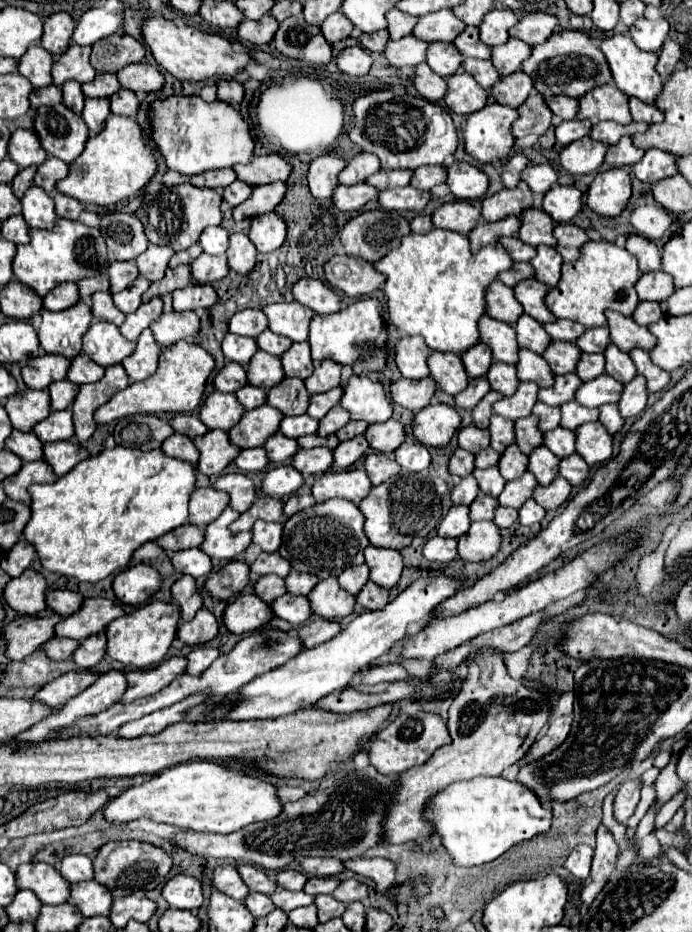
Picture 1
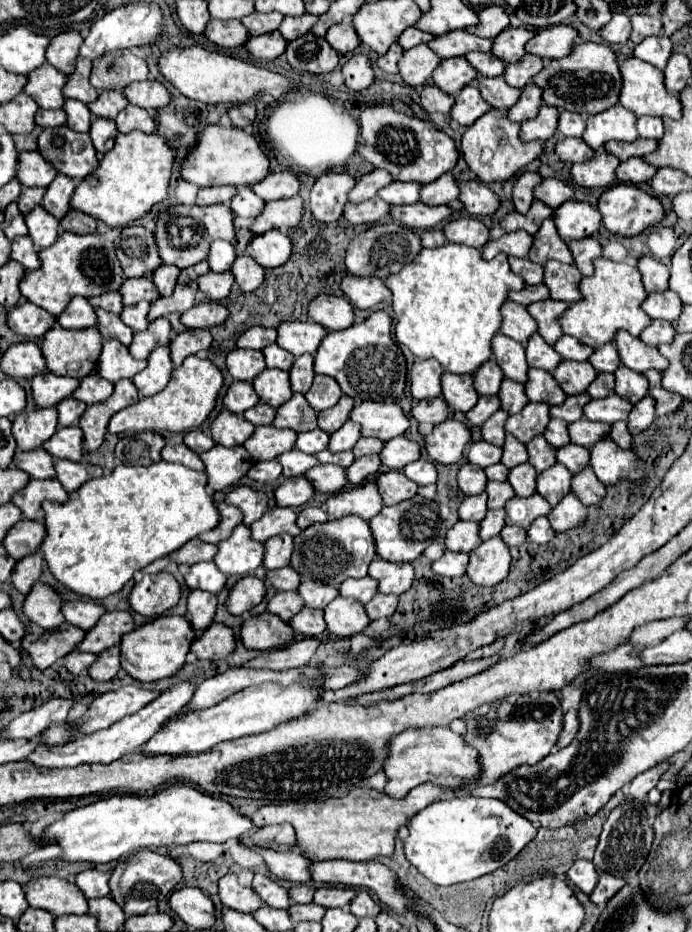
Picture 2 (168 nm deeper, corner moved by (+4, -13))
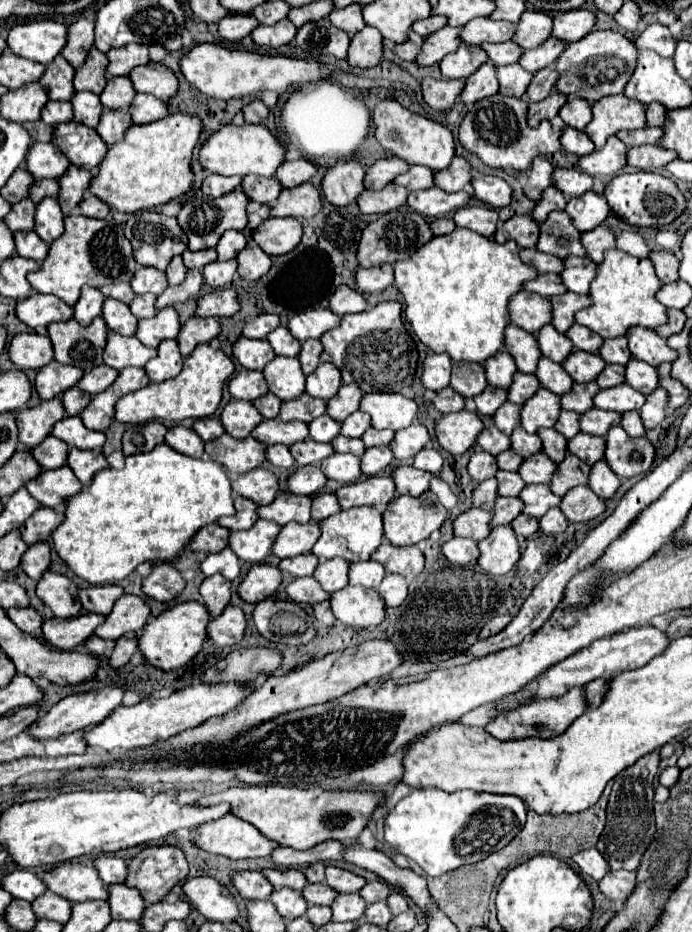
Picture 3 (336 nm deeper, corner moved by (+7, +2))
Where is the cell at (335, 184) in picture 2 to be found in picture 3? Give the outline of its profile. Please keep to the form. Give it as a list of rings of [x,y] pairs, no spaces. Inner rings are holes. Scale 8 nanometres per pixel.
[[[355,160],[337,162],[333,168],[327,170],[321,182],[327,202],[335,206],[347,206],[355,202],[355,198],[365,190],[363,176],[365,176],[365,170],[361,168],[359,162]]]

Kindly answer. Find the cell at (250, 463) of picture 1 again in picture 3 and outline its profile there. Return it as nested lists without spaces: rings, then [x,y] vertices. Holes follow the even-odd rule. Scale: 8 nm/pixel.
[[[283,444],[267,446],[267,450],[265,450],[265,460],[271,462],[273,466],[277,466],[277,468],[291,468],[293,462],[295,462],[293,456],[291,456],[291,452],[289,452],[289,448],[283,446]]]

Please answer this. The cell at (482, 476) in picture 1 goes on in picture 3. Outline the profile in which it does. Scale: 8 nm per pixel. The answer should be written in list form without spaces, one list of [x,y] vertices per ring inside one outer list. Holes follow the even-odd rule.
[[[499,470],[495,474],[497,482],[499,482],[499,496],[517,496],[521,492],[521,488],[525,486],[525,482],[521,480],[521,476],[517,472],[507,472],[507,470]]]

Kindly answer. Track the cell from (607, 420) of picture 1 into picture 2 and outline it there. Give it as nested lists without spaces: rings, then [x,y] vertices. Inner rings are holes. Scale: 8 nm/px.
[[[626,421],[612,425],[610,437],[612,437],[612,441],[616,441],[622,449],[630,449],[630,447],[632,447],[632,435],[630,435],[630,431],[628,431],[628,423],[626,423]]]

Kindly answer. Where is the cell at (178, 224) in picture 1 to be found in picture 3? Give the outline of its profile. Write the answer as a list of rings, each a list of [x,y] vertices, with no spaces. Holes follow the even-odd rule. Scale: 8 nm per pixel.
[[[233,190],[229,196],[221,196],[221,198],[209,198],[209,196],[189,198],[189,202],[183,204],[181,214],[177,216],[177,222],[181,224],[181,230],[189,238],[189,250],[213,248],[219,242],[221,234],[229,228],[243,230],[245,224],[247,224],[247,214],[245,214],[247,202],[249,200],[247,200],[243,190]]]

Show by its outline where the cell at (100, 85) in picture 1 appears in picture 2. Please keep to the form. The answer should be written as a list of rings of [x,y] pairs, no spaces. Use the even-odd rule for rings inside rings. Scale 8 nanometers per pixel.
[[[100,91],[100,97],[96,103],[90,103],[90,111],[96,117],[104,119],[116,119],[116,115],[128,105],[128,99],[124,103],[124,93],[122,91]]]

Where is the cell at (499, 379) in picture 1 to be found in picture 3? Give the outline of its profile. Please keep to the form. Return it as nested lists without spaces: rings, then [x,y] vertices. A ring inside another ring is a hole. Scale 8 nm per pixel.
[[[517,372],[517,376],[513,376],[513,384],[509,386],[509,402],[513,404],[523,404],[529,396],[533,396],[533,392],[539,388],[539,382],[533,374],[523,374]]]

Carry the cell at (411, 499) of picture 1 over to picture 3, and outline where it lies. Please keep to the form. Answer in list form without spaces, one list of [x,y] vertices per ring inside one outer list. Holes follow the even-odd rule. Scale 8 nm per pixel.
[[[427,490],[419,498],[415,496],[397,496],[393,504],[387,504],[383,512],[385,538],[393,546],[413,546],[429,538],[447,516],[443,504],[437,496]]]

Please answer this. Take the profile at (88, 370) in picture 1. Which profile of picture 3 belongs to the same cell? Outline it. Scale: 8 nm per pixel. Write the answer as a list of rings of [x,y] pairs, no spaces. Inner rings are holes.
[[[101,364],[101,366],[93,368],[89,374],[83,374],[81,384],[77,384],[77,386],[79,386],[83,392],[99,394],[99,392],[103,392],[105,388],[109,388],[109,386],[115,382],[117,374],[119,374],[119,372],[117,372],[115,368],[109,368],[109,366],[105,366],[105,364]]]

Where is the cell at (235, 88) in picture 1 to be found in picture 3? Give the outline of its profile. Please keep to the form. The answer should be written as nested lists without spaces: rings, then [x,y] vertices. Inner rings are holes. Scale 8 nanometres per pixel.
[[[261,100],[249,102],[241,112],[245,116],[245,122],[249,122],[249,124],[261,124],[267,118],[267,114],[269,114],[267,106]]]

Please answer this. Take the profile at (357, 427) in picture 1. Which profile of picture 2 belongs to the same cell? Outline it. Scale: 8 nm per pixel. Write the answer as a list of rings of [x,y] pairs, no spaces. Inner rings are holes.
[[[360,437],[360,439],[358,439],[358,443],[356,443],[356,447],[354,447],[352,451],[354,451],[354,457],[356,457],[356,459],[360,459],[360,457],[364,457],[364,455],[380,453],[380,451],[382,451],[382,445],[384,445],[384,441],[380,441],[380,439]]]

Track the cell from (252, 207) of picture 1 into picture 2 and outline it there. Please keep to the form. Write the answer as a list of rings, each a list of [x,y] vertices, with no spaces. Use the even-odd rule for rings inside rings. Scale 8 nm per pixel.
[[[300,195],[292,197],[292,199],[280,199],[280,201],[270,201],[268,203],[268,211],[264,211],[264,215],[258,215],[252,231],[256,235],[266,233],[270,229],[280,229],[280,231],[290,231],[294,229],[304,215],[304,201]]]

